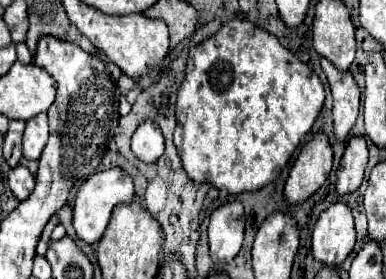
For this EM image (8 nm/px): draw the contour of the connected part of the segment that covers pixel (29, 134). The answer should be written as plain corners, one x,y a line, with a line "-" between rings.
42,112
40,116
34,116
26,122
26,130
24,130
24,156
26,158
40,158
44,144
48,140
48,122
46,122
46,114

